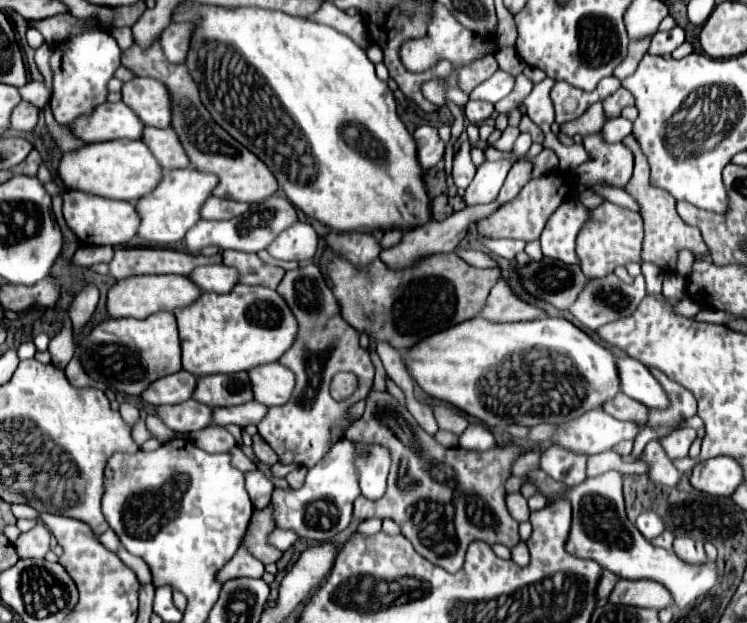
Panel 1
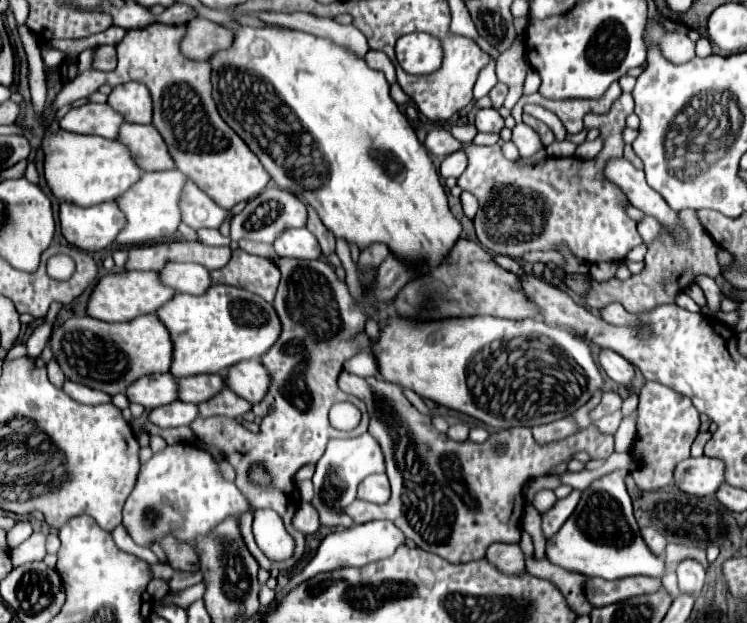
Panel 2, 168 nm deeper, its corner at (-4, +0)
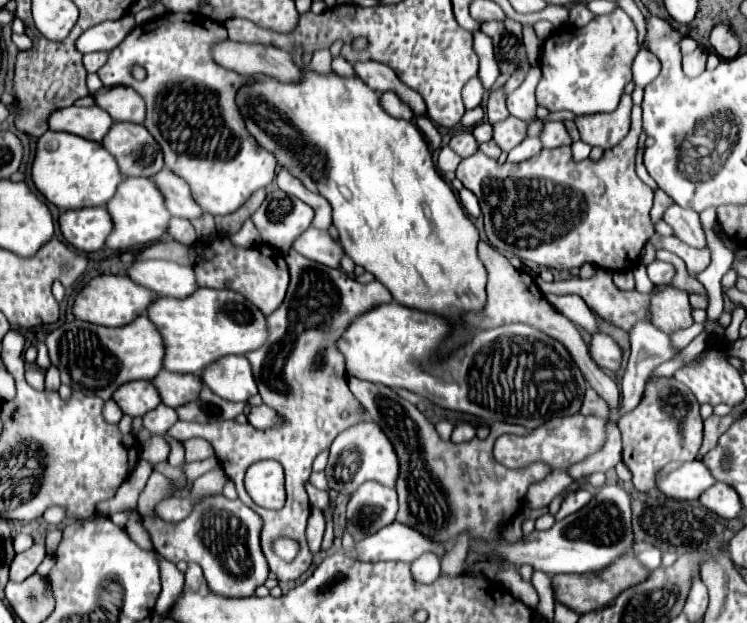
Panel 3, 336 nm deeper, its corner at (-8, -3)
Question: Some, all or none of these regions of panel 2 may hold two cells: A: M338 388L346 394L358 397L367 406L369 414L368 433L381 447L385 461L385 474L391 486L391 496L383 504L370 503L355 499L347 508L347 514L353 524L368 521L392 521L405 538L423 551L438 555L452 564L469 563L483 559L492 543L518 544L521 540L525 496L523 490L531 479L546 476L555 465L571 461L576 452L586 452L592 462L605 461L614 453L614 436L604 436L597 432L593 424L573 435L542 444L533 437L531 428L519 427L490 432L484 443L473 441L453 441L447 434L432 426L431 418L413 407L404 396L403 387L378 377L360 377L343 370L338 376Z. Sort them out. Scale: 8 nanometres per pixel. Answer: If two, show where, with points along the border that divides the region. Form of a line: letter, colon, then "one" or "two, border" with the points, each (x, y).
A: one

